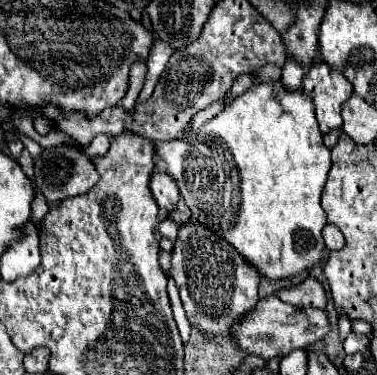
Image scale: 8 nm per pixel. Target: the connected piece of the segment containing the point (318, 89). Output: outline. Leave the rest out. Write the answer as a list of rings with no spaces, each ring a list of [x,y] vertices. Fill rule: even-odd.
[[[314,62],[306,70],[302,86],[314,98],[320,132],[326,134],[334,128],[340,128],[340,104],[344,104],[352,94],[352,84],[346,80],[346,76],[342,76],[340,70],[328,66],[326,62]]]

